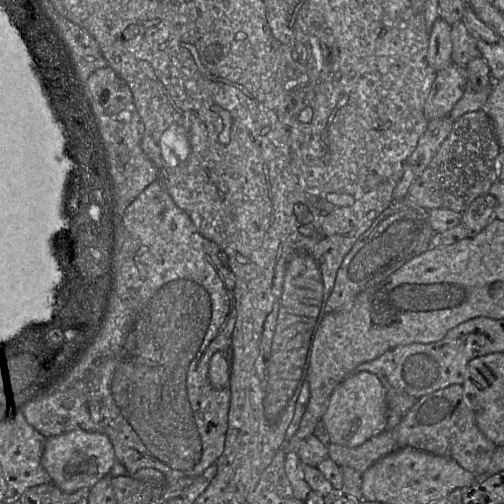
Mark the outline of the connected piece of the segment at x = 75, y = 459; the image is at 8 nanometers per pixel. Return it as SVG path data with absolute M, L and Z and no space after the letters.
M73 430L47 438L41 462L51 478L50 483L66 493L74 493L83 488L90 489L99 480L110 475L116 458L113 444L106 435Z

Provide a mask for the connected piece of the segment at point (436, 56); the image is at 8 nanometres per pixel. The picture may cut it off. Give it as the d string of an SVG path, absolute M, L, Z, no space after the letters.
M438 18L431 29L427 62L437 72L453 62L451 31L452 25L442 18Z

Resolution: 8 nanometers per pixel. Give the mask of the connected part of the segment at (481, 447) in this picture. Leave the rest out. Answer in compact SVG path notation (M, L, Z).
M460 384L450 385L417 399L395 428L384 430L358 447L328 444L329 457L339 467L350 467L360 474L365 473L381 458L405 447L451 458L475 476L482 476L490 465L497 446L477 426L475 415L465 402Z

